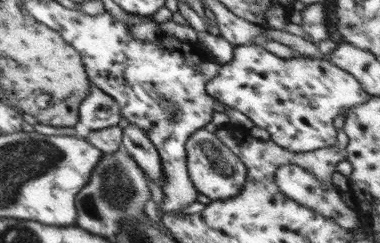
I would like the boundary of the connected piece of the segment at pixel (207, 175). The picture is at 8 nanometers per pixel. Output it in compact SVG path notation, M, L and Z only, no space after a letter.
M202 128L186 142L188 175L196 191L213 200L227 200L237 196L246 183L246 167L234 152L211 133Z

